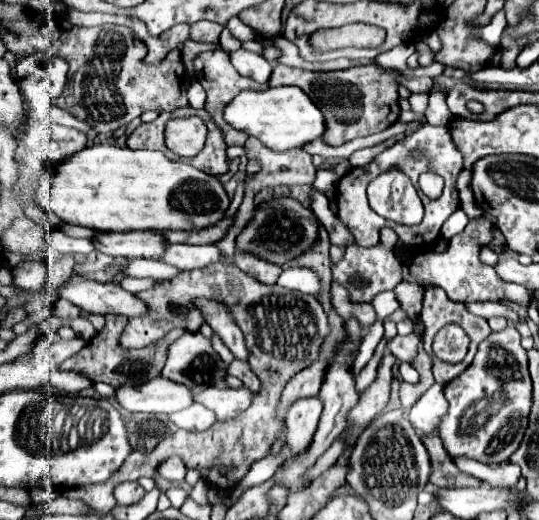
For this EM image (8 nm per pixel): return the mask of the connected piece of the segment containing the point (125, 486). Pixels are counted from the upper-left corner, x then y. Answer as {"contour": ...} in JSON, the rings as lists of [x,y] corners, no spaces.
{"contour":[[[123,482],[115,488],[117,504],[135,504],[143,496],[145,496],[145,490],[139,486],[139,482]]]}

